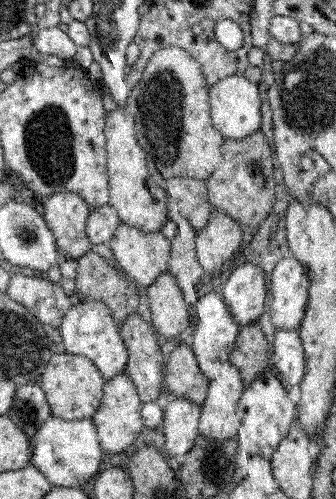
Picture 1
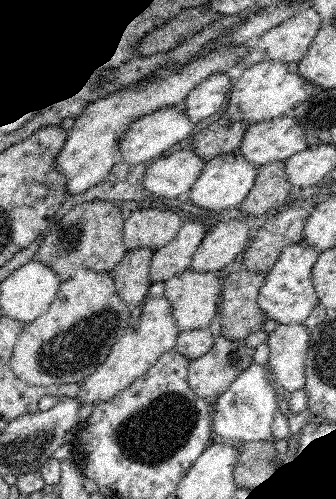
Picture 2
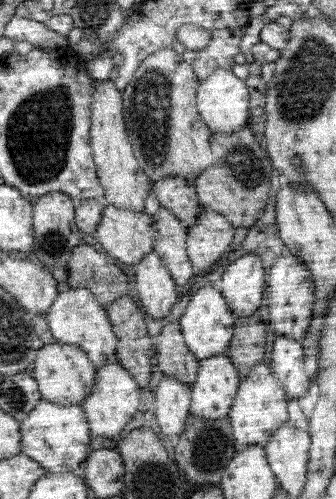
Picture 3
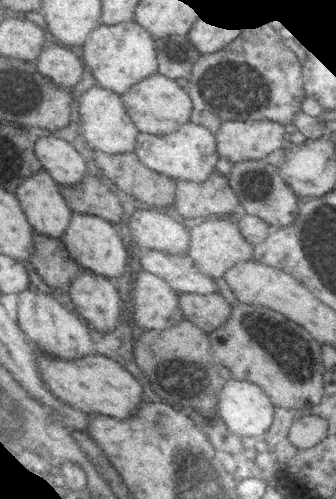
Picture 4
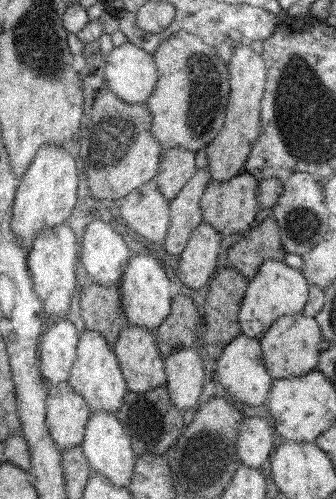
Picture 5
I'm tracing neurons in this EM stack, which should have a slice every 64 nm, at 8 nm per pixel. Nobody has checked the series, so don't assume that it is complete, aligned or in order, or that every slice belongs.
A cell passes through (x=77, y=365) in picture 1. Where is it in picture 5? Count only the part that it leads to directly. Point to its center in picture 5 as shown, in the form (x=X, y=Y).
(x=290, y=348)

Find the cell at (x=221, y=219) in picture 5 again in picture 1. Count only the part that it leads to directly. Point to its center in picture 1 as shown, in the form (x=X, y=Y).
(x=145, y=257)

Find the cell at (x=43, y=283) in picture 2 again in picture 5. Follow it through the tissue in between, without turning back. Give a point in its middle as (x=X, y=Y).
(x=131, y=74)

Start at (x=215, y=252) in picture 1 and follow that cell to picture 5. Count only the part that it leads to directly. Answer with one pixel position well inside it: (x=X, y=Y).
(x=145, y=212)

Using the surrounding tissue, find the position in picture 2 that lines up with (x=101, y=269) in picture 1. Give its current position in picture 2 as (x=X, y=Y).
(x=230, y=315)

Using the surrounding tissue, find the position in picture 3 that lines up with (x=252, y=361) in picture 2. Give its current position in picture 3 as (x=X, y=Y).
(x=45, y=253)

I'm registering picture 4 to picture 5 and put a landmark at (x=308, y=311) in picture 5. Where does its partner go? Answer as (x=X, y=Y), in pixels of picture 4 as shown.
(x=198, y=117)

